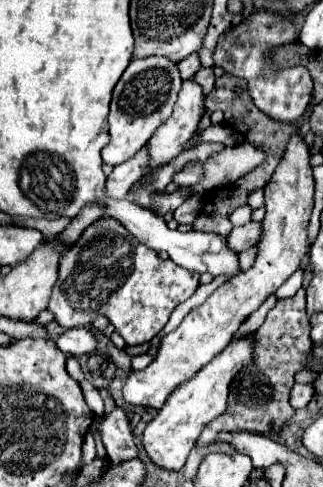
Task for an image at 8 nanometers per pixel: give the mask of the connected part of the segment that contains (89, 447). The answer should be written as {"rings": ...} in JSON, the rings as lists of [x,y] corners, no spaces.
{"rings":[[[86,434],[86,438],[84,438],[84,446],[82,446],[82,462],[80,462],[80,468],[86,466],[86,464],[90,464],[94,458],[96,458],[94,438],[92,438],[92,434]]]}

